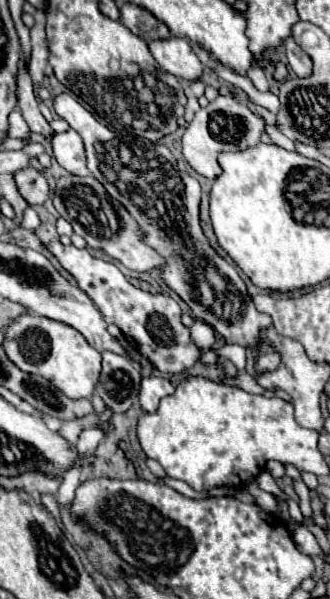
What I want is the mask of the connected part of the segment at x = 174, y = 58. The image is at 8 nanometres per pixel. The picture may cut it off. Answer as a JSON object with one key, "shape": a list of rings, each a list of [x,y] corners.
{"shape":[[[170,35],[168,39],[148,41],[148,49],[156,63],[178,79],[200,79],[204,73],[204,65],[194,55],[190,43],[184,37]]]}

